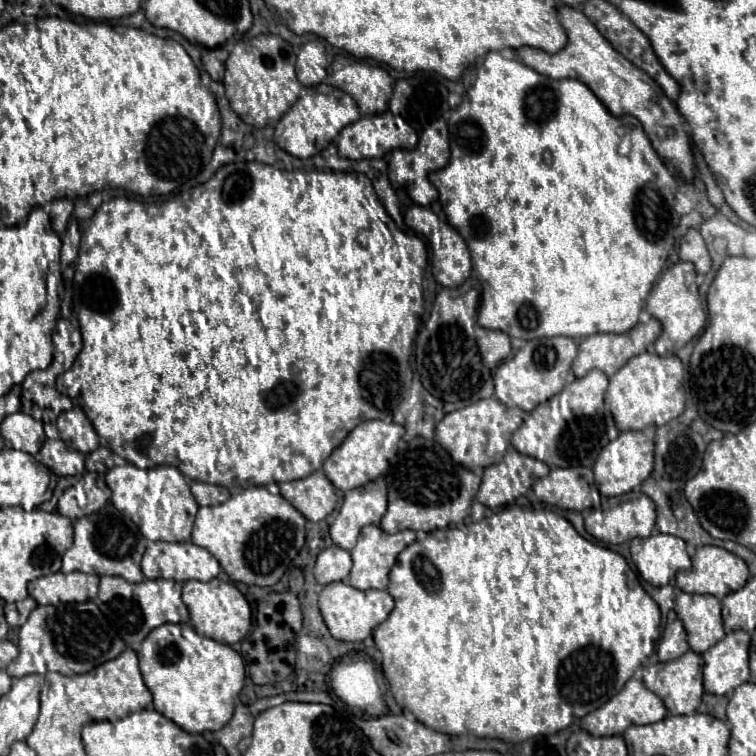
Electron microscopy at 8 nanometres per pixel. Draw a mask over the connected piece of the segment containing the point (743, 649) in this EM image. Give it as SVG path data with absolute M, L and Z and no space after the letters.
M727 632L721 642L703 654L703 688L707 694L729 694L749 680L749 634Z

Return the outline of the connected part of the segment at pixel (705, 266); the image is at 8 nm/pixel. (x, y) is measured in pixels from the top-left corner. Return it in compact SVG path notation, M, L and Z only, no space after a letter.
M693 228L679 242L679 258L693 262L695 270L699 274L707 274L711 270L709 250L707 250L701 234L697 230L693 230Z

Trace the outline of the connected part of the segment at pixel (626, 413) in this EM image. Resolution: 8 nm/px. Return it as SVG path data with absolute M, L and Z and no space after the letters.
M649 352L633 356L617 374L609 378L607 402L615 418L615 424L621 432L643 430L651 424L663 426L671 422L685 410L681 360L677 356L659 356L659 354L649 354Z

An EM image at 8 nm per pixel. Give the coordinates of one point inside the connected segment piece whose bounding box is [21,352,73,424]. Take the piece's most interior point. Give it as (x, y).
(40, 398)

